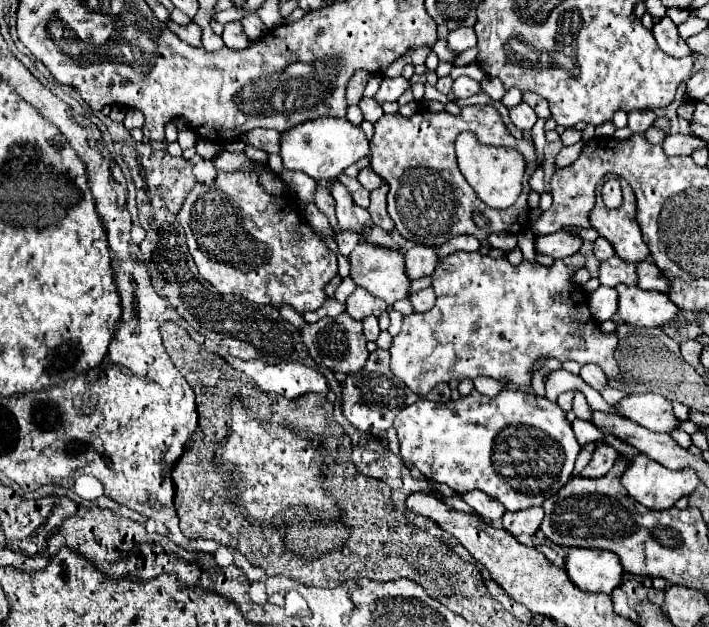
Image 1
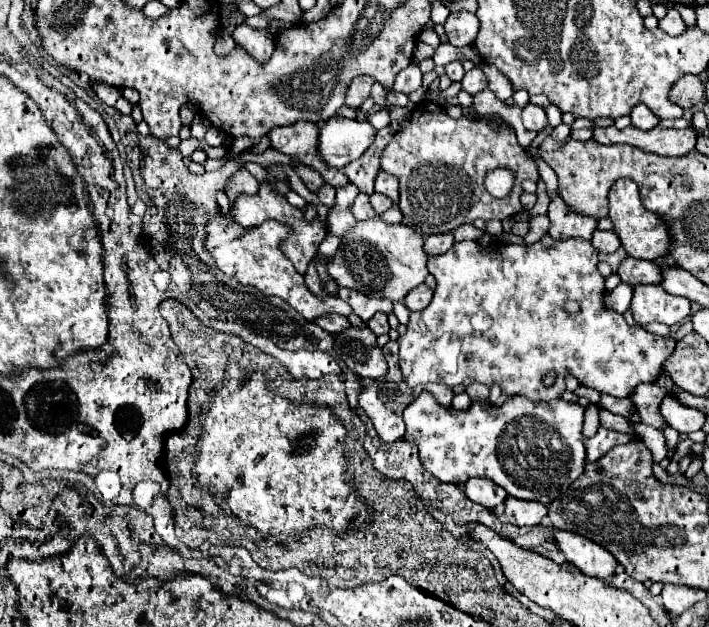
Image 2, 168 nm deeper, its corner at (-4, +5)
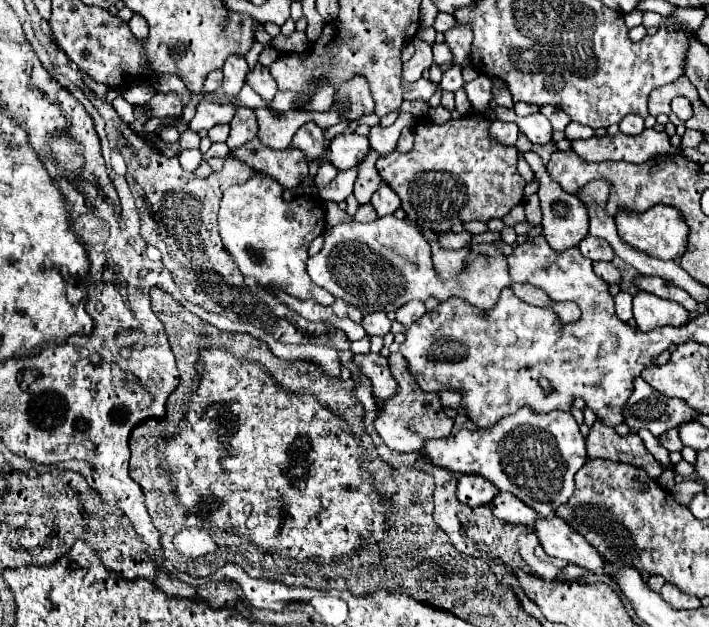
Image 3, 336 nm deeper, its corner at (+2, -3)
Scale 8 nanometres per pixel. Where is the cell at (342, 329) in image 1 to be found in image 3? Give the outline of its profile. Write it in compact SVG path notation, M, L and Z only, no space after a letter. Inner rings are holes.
M354 354L354 364L360 368L360 374L364 374L370 384L372 392L378 398L390 398L396 392L396 380L390 374L388 360L380 354Z

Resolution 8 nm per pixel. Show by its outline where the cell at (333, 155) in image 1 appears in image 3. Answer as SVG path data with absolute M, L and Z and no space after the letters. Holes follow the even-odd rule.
M356 132L340 134L330 142L330 162L338 170L348 170L354 168L358 162L362 162L368 150L370 150L368 138L358 136Z

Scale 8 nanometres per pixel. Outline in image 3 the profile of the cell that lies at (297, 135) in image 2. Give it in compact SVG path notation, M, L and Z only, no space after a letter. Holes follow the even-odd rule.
M308 122L304 126L298 128L298 132L294 134L292 138L292 146L302 150L308 158L308 162L312 160L326 160L326 148L324 148L324 136L322 136L322 130L314 124L314 122Z

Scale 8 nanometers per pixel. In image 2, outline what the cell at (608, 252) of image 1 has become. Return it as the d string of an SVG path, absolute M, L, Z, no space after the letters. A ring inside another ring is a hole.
M596 230L592 234L592 246L598 250L598 252L604 252L604 254L610 254L610 252L616 252L620 248L620 240L618 240L618 234L614 230Z

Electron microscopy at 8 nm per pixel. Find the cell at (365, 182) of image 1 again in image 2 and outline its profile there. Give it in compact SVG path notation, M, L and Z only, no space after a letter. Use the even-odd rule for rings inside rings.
M380 170L378 178L376 178L376 192L388 196L394 204L398 204L398 180L394 176L390 176L388 172Z

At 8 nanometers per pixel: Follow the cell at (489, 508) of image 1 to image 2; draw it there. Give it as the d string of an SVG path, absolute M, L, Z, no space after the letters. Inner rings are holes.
M472 478L464 484L464 492L466 496L476 502L476 504L482 504L486 508L494 508L498 504L504 504L506 500L506 490L500 488L498 484L494 484L492 480L486 480L486 478Z

